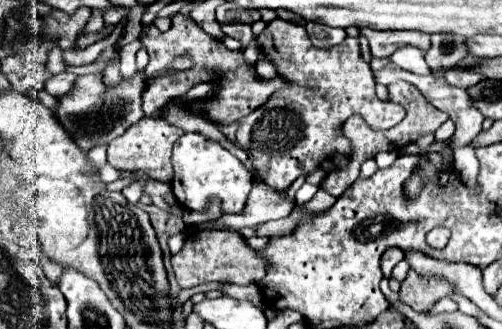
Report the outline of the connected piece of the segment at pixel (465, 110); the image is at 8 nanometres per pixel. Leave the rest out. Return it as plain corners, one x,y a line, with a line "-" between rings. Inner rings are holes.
388,63
386,67
374,71
374,77
376,77
378,83
384,83
384,85
390,85
390,83
394,83
394,81
398,81
398,79
408,81
408,83
412,83
414,87
418,87
420,93
422,93
436,109
446,111
446,113
450,115
450,119
456,123
456,133
454,133
454,145
452,145
452,149
468,145
468,143
482,131
484,115
474,107
474,101
470,99
468,89
464,89
464,87
454,87
454,85
446,83
444,79
436,79
434,75
414,75
414,73
410,73
410,71
404,71
404,69
400,69
400,67
394,67
394,65
390,65
390,63

